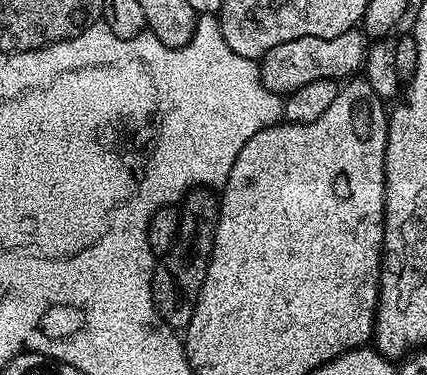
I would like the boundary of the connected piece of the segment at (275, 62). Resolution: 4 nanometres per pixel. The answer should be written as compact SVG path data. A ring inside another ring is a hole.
M358 28L336 34L336 38L296 38L292 42L276 46L267 56L262 57L262 81L268 90L279 94L295 92L300 90L300 86L308 86L308 82L317 80L342 82L353 77L357 73L354 71L357 68L359 71L365 65L367 47L367 37Z

